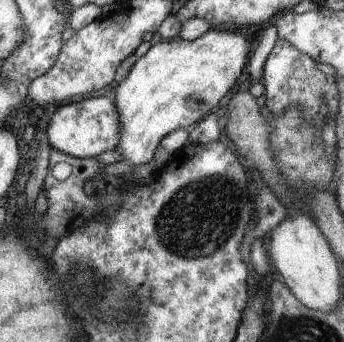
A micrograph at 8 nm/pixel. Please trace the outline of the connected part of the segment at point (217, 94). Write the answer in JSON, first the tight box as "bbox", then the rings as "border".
{"bbox":[114,28,256,164],"border":[[[218,28],[208,29],[193,41],[180,37],[153,41],[148,52],[134,63],[129,75],[114,88],[122,124],[122,139],[116,151],[124,154],[124,161],[146,164],[166,134],[178,128],[188,130],[188,126],[202,121],[202,116],[232,90],[255,43],[256,38],[244,30]]]}

